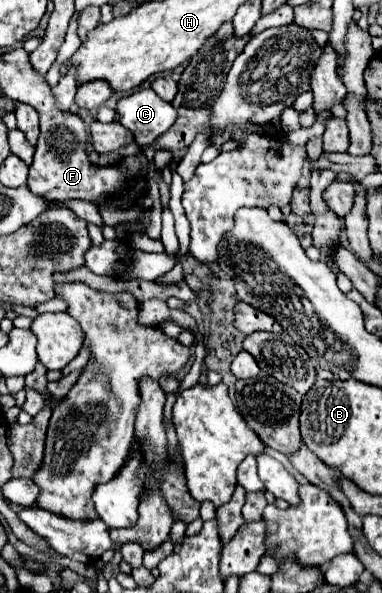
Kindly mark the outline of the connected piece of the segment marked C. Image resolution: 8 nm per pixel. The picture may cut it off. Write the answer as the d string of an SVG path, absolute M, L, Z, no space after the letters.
M140 89L140 91L134 91L132 95L126 95L126 97L122 97L120 101L118 101L118 107L116 107L116 111L118 111L118 121L126 127L126 129L130 129L132 133L134 133L134 141L144 149L144 155L148 157L148 161L150 161L150 167L148 167L148 177L152 177L152 179L156 179L158 183L160 183L160 195L162 195L162 203L168 207L168 203L170 203L170 193L168 193L168 187L164 185L164 181L162 181L162 177L158 175L158 173L154 173L154 165L152 165L152 157L154 157L154 149L152 149L152 141L156 139L156 137L160 137L160 133L164 133L168 127L172 127L172 121L176 119L176 109L172 107L172 103L168 103L168 101L162 101L152 89Z

